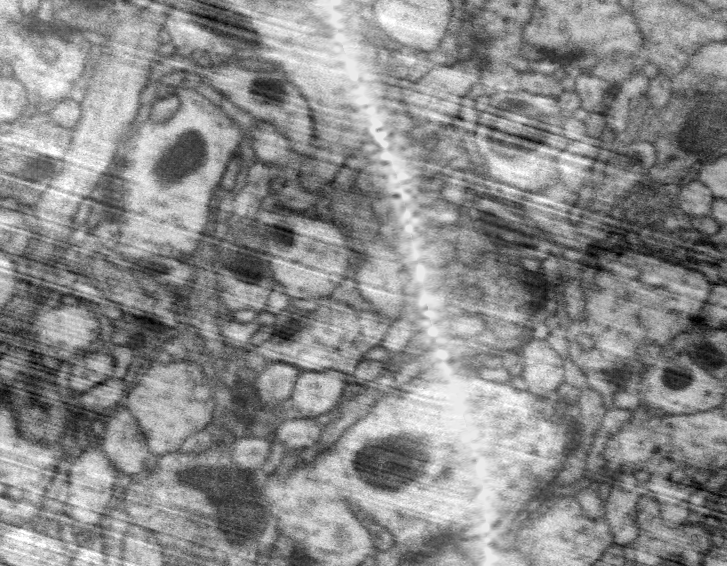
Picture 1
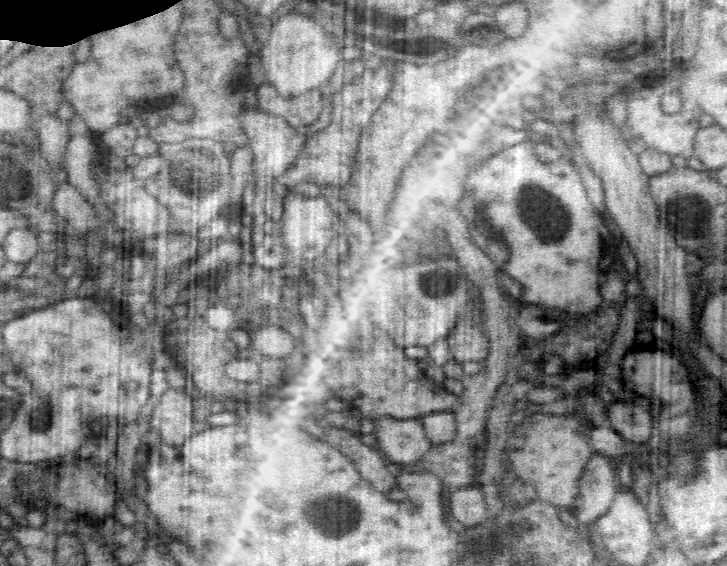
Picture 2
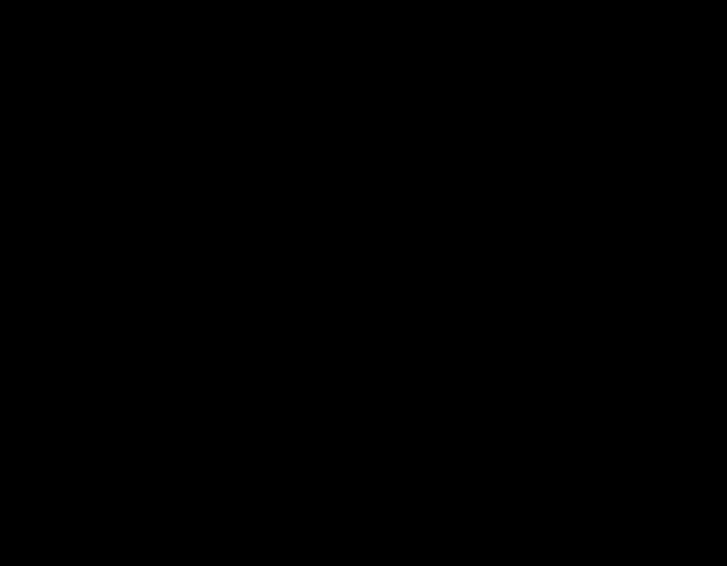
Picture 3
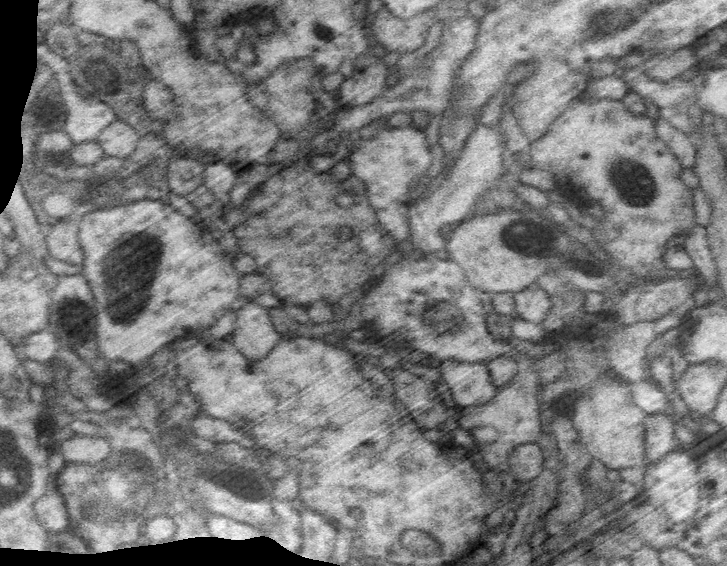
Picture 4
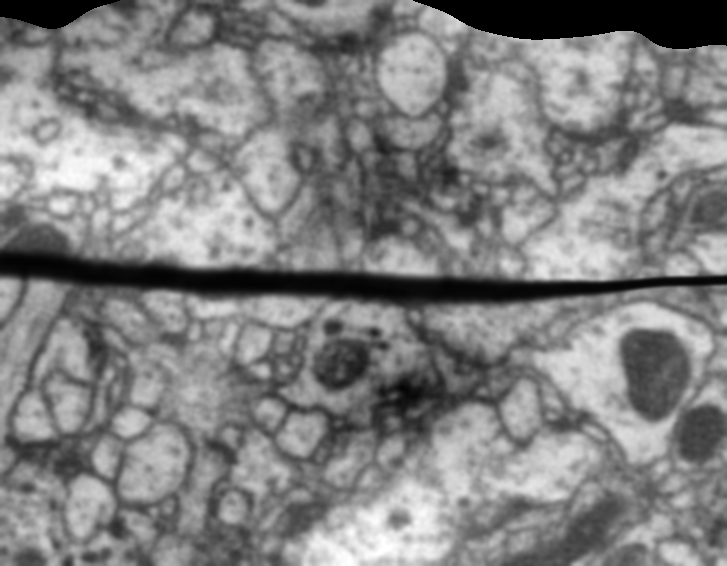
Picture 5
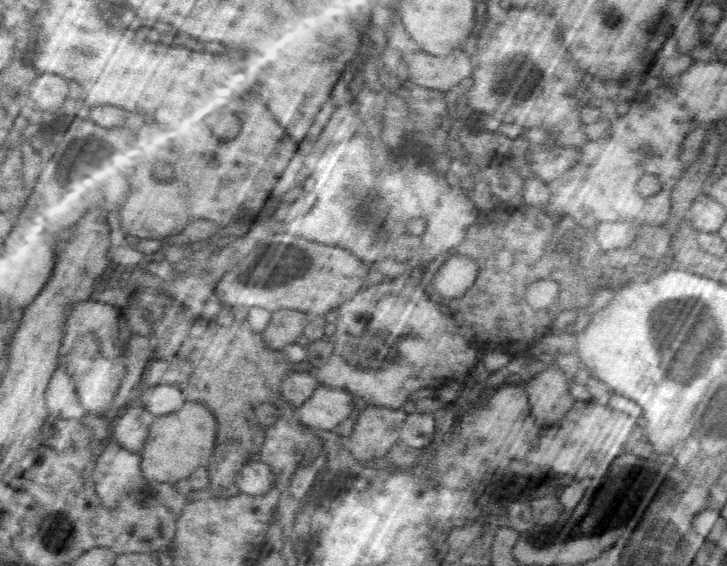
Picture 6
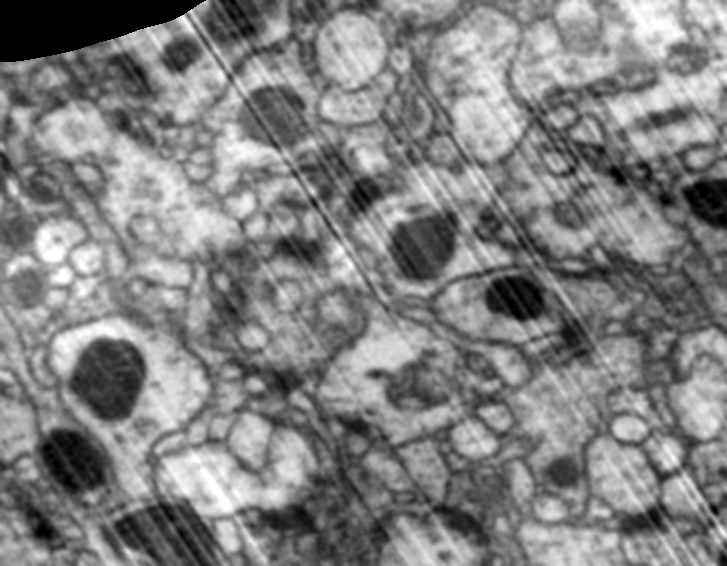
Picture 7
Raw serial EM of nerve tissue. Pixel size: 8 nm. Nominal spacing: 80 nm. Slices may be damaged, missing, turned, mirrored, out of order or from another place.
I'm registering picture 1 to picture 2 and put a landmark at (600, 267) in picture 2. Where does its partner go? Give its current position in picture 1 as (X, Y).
(117, 219)

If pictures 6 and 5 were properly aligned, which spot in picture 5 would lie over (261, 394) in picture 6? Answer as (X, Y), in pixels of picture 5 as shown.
(232, 419)

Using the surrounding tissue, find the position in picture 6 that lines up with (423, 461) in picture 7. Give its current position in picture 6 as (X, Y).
(373, 427)

